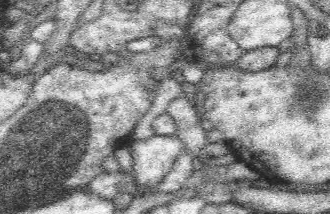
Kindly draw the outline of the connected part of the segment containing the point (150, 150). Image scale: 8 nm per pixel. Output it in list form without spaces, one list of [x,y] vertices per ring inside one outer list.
[[[152,136],[140,142],[130,140],[130,150],[134,158],[136,184],[142,190],[152,190],[174,168],[186,146],[178,136]]]

